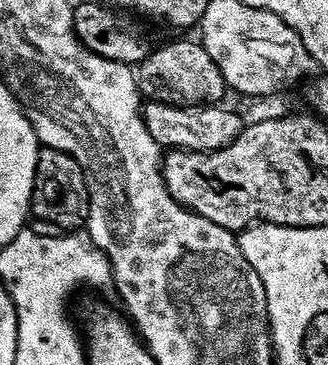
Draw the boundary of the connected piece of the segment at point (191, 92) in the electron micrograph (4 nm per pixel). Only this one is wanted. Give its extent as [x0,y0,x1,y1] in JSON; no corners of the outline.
[136,39,228,107]

